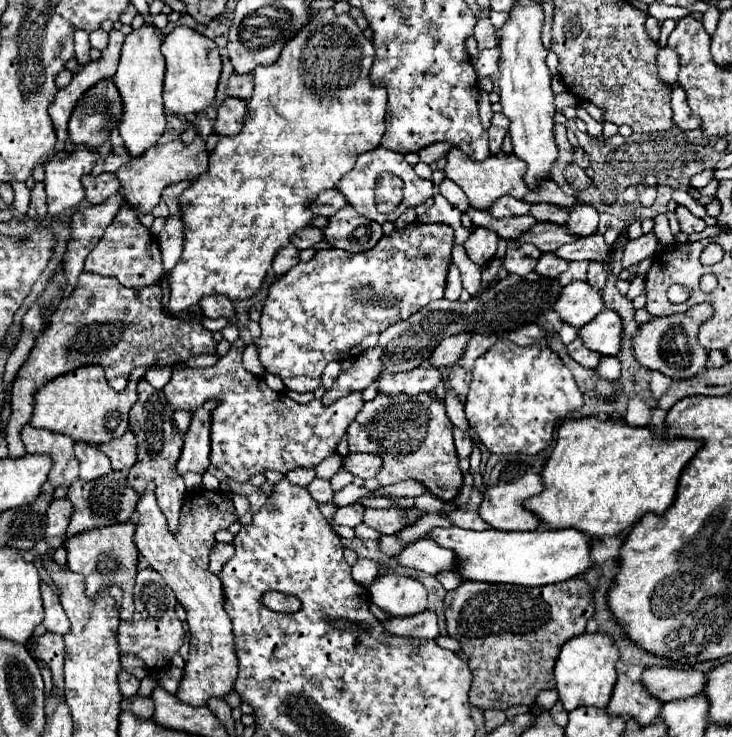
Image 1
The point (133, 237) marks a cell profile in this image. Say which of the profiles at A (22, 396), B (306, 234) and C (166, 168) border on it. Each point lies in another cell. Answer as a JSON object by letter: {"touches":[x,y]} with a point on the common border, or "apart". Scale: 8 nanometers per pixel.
{"A":{"touches":[118,280]},"B":"apart","C":{"touches":[128,206]}}

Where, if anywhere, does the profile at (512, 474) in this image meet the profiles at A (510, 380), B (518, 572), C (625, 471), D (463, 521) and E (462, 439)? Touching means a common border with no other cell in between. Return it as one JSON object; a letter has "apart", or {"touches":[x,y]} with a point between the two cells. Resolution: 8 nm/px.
{"A":{"touches":[513,454]},"B":{"touches":[516,531]},"C":{"touches":[533,496]},"D":{"touches":[484,520]},"E":"apart"}

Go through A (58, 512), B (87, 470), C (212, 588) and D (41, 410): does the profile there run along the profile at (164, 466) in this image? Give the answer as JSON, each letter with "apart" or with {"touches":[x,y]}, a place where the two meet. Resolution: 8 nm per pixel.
{"A":"apart","B":"apart","C":{"touches":[161,510]},"D":{"touches":[133,404]}}

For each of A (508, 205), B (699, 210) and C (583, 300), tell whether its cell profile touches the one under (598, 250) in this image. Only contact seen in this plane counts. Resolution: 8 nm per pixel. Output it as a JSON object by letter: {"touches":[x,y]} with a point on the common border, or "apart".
{"A":"apart","B":"apart","C":"apart"}

